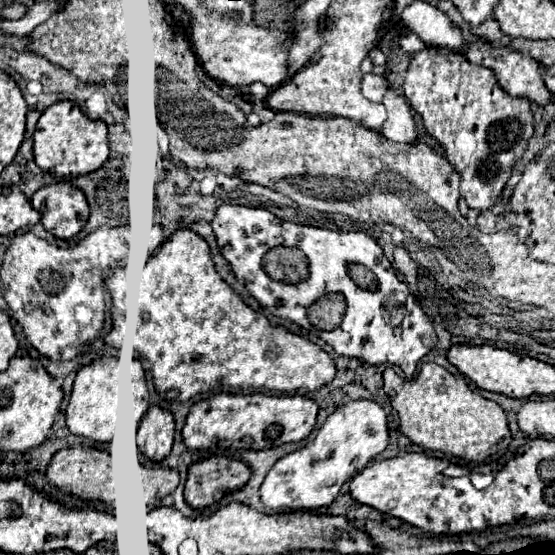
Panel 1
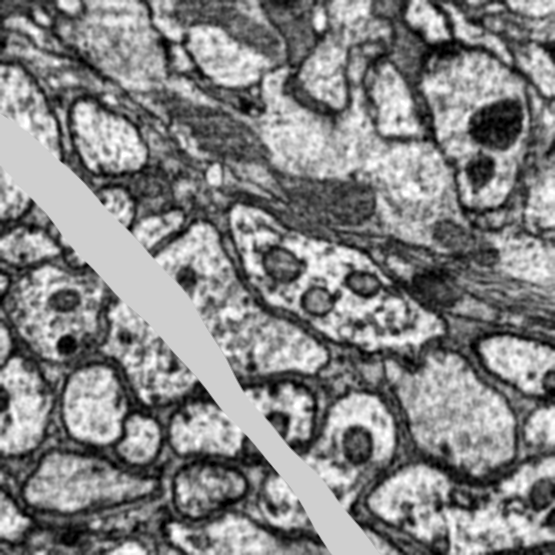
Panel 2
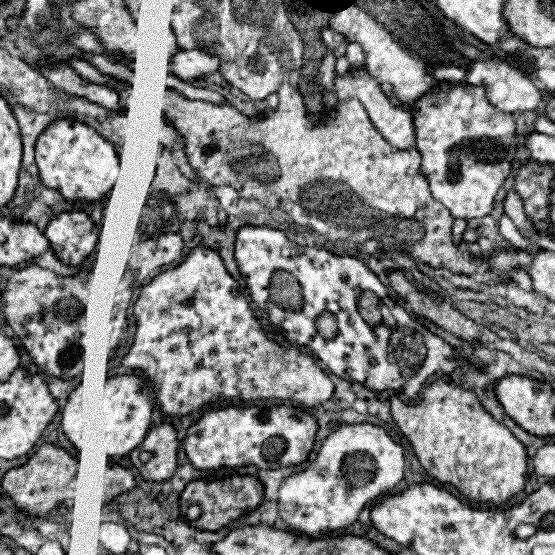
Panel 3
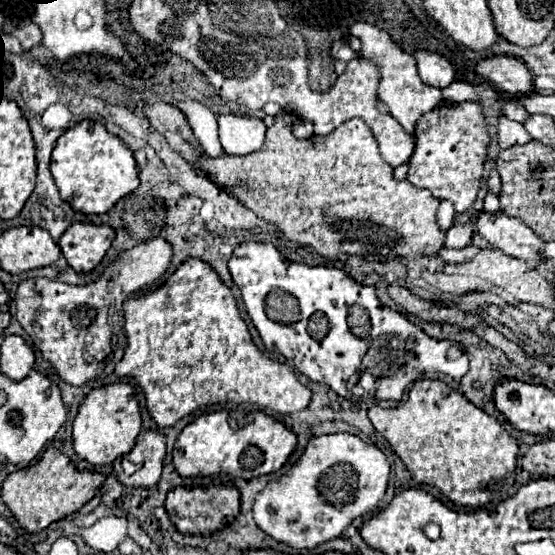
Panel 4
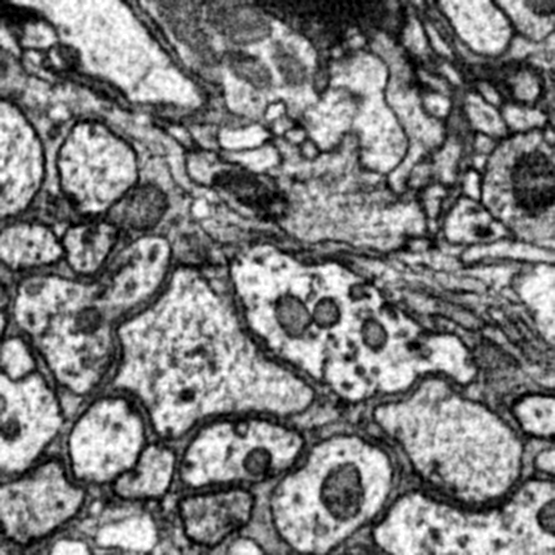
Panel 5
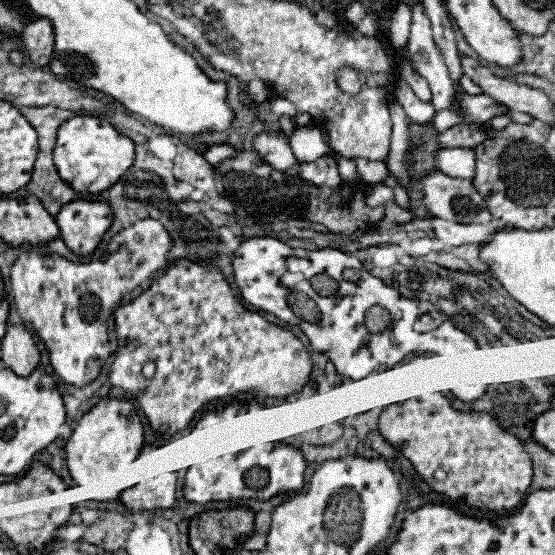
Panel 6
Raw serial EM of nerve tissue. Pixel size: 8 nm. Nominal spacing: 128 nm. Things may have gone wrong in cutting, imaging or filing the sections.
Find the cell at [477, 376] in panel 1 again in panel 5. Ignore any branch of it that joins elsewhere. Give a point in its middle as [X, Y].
[546, 417]

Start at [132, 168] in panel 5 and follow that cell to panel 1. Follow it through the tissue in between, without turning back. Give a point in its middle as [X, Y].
[67, 145]

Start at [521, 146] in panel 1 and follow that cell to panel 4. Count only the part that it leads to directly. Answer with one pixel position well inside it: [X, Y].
[453, 140]

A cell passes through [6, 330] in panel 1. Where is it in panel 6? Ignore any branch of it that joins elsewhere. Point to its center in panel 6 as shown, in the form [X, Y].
[20, 353]

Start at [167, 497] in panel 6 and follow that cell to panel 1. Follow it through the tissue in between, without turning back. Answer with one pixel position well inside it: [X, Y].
[155, 434]

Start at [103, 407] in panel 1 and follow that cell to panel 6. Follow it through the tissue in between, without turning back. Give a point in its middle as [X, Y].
[107, 441]

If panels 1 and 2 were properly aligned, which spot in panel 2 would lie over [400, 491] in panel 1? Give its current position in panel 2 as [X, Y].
[408, 502]

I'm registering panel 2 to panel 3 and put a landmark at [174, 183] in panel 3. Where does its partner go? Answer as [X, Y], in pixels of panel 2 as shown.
[167, 163]

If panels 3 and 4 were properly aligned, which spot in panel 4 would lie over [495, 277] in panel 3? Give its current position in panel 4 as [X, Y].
[490, 268]

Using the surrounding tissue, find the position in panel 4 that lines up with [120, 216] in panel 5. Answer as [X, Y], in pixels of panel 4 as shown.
[119, 225]

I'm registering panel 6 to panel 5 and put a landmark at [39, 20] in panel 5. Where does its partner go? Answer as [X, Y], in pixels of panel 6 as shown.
[35, 19]

